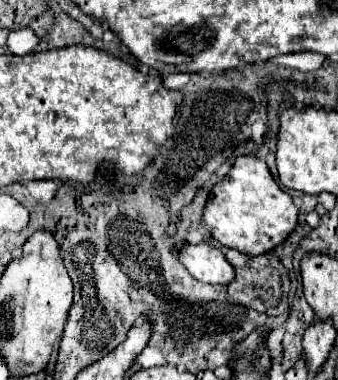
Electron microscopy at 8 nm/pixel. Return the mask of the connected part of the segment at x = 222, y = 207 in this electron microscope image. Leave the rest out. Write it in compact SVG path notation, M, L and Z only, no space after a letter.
M245 155L237 157L233 169L221 183L213 185L203 211L203 221L223 247L257 257L285 243L285 239L297 227L299 207L291 195L275 183L265 161L255 155Z

